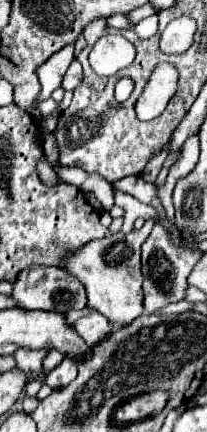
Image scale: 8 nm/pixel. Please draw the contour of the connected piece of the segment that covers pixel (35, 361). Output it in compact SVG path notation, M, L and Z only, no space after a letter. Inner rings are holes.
M18 348L16 350L18 354L16 356L16 362L18 362L18 368L24 370L26 374L34 374L34 376L44 376L42 374L42 360L46 358L46 354L50 350L30 350L30 348Z

